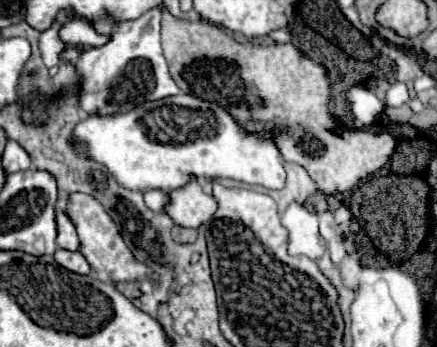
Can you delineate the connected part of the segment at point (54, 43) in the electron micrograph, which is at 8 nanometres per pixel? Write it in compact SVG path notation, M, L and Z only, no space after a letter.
M55 23L51 29L43 31L41 37L39 37L39 51L41 51L43 63L45 63L47 67L59 65L59 61L61 61L59 55L61 55L61 51L65 49L63 41L61 41L59 35L57 35L57 27L59 27L59 23Z

